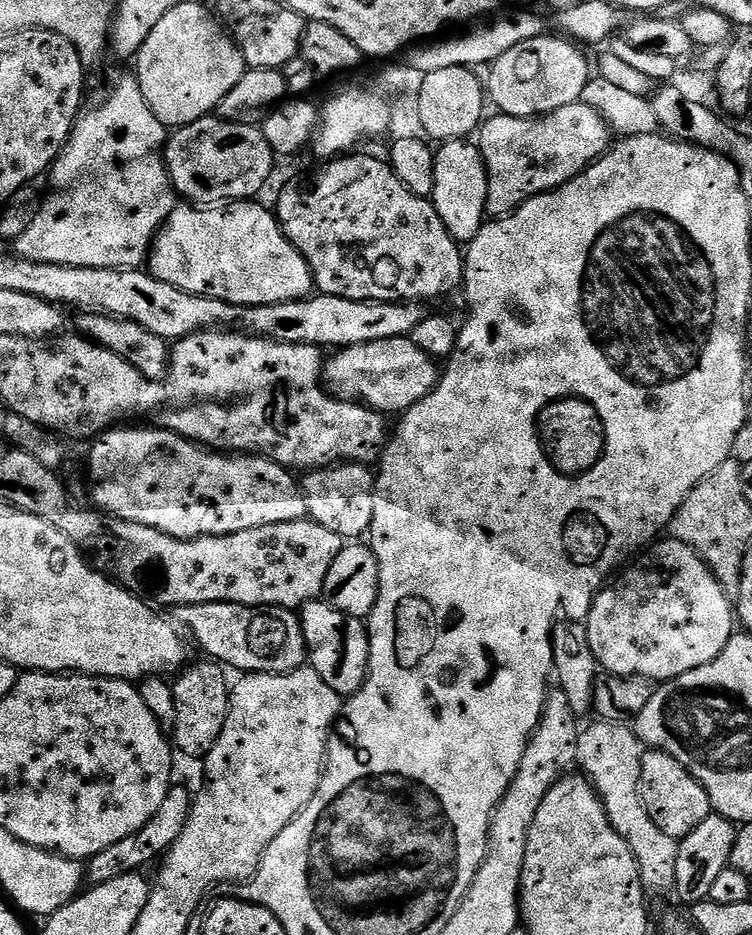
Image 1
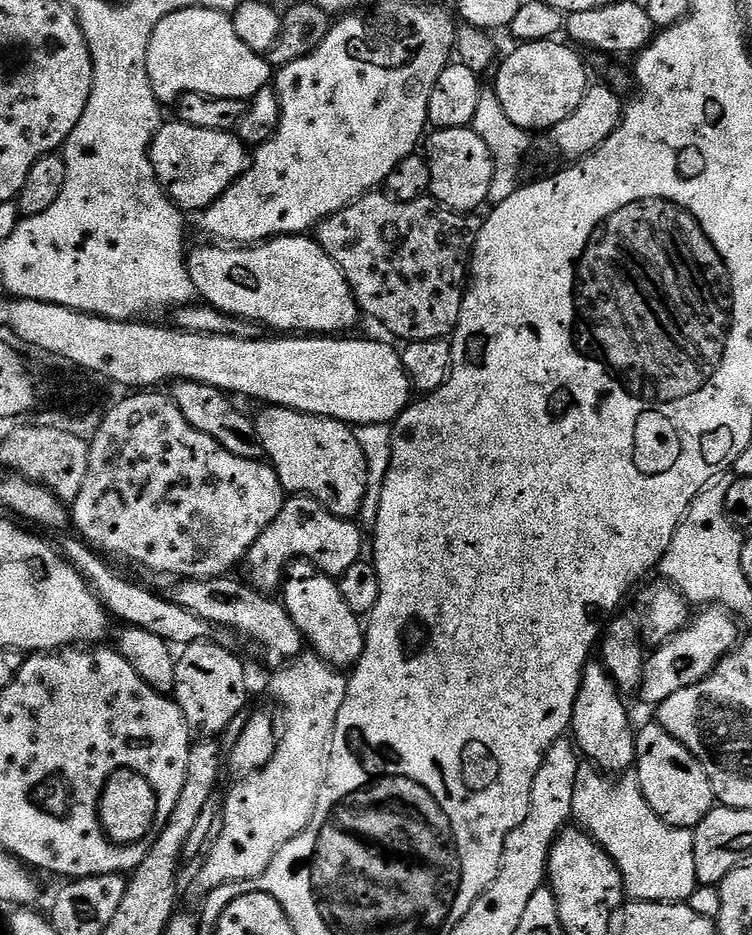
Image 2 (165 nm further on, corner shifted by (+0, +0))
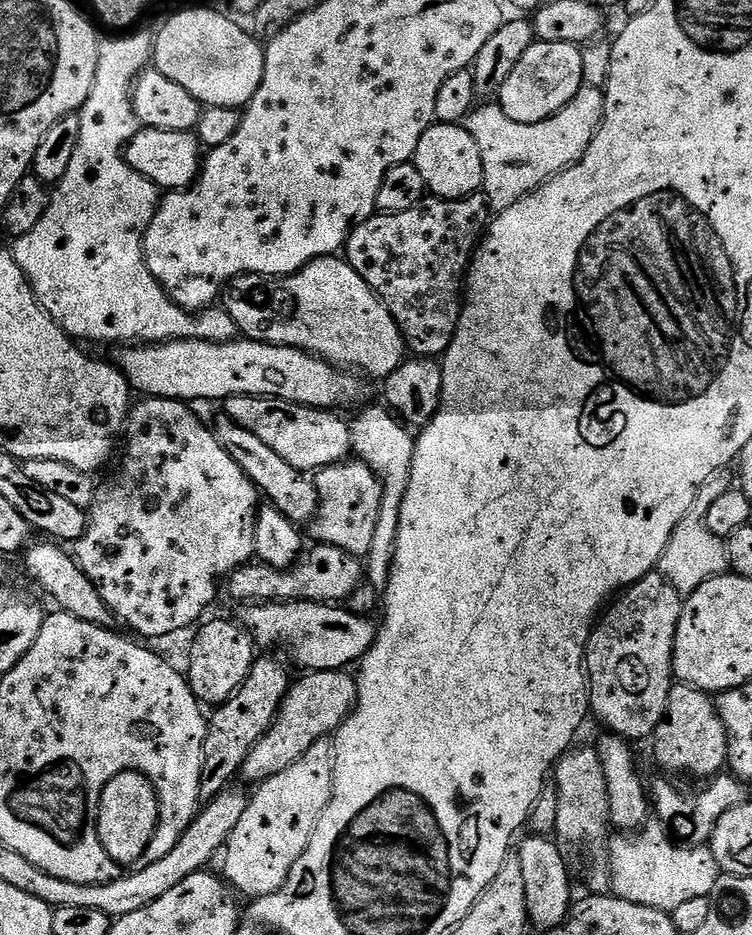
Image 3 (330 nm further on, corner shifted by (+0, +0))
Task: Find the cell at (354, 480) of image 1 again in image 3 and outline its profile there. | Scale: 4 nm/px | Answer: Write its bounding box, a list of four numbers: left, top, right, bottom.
[223,396,352,474]

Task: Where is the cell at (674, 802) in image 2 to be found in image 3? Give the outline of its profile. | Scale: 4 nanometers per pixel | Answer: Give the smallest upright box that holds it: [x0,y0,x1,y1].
[651,683,728,778]

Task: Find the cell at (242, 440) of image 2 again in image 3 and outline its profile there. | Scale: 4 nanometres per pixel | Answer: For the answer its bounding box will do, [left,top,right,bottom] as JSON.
[211,414,318,526]

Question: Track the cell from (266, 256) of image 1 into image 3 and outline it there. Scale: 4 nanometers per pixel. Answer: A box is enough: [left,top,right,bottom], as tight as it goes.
[222,256,406,377]

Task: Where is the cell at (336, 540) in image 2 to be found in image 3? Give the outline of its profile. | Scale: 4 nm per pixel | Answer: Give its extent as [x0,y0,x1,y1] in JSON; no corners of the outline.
[310,458,382,558]

